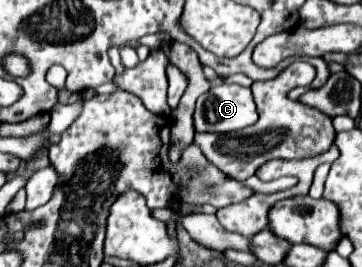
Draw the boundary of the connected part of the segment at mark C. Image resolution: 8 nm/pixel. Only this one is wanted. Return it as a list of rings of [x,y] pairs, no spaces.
[[[216,84],[196,102],[196,132],[232,132],[258,120],[250,88],[238,84]]]

